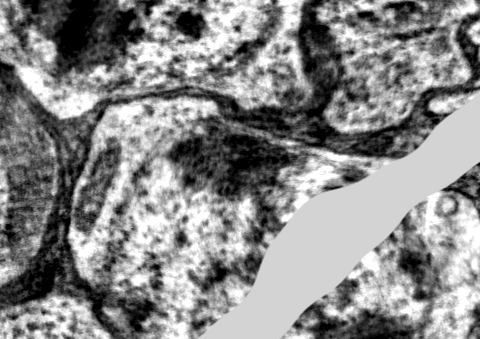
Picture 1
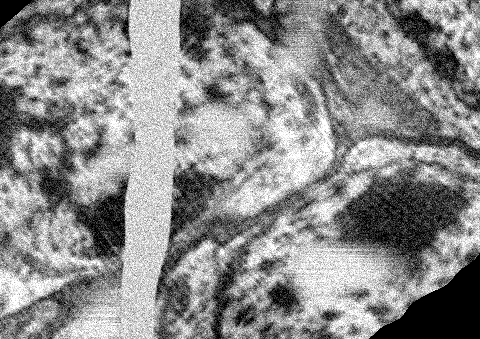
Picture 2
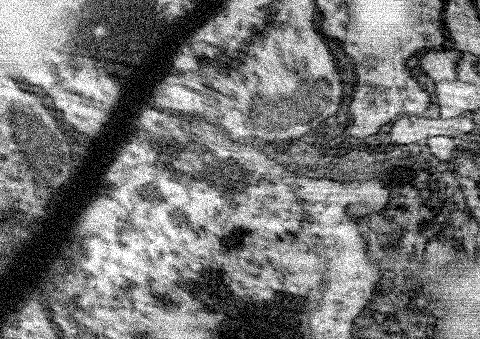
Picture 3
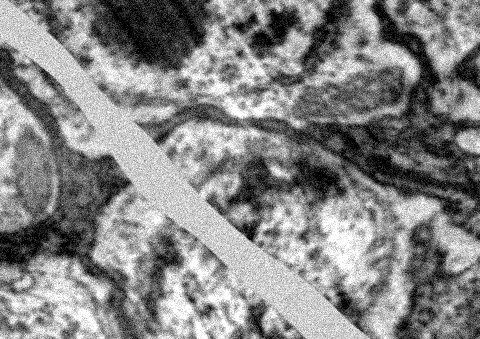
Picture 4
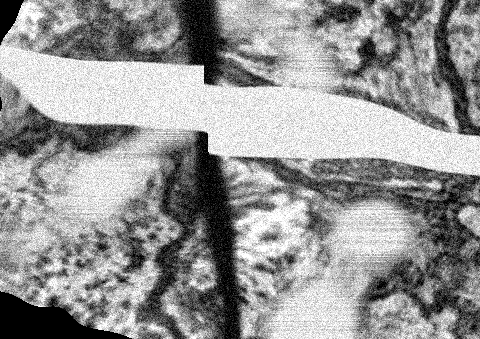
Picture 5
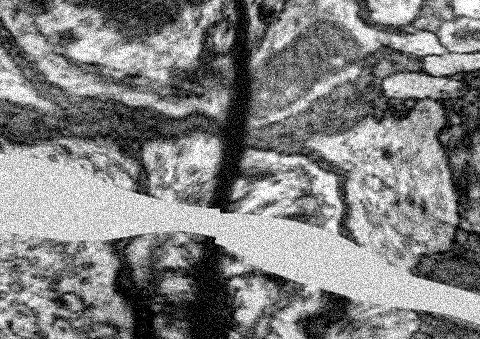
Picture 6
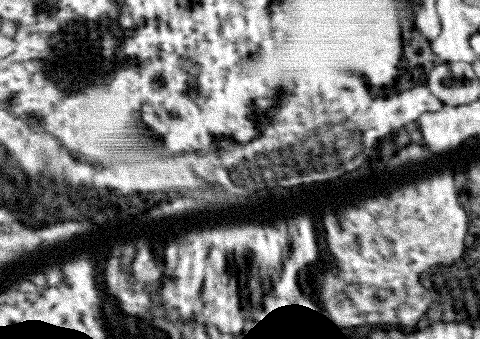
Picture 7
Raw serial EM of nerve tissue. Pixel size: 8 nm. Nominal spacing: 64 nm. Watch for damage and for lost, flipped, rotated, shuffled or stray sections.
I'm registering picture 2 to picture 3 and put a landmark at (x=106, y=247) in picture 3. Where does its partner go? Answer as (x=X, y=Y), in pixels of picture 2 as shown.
(x=124, y=68)

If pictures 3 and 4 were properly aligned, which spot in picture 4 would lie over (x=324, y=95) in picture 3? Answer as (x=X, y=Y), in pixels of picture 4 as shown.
(x=379, y=86)

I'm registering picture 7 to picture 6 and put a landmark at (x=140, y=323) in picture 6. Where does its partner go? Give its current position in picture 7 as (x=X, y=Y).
(x=92, y=300)

